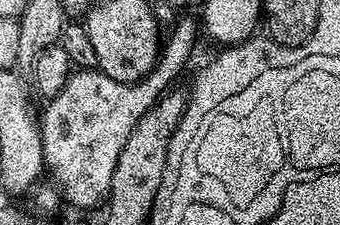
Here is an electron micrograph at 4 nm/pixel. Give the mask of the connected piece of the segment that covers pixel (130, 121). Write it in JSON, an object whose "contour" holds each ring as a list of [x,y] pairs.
{"contour":[[[182,18],[170,30],[170,35],[165,35],[158,53],[158,63],[152,68],[152,72],[142,81],[121,82],[112,80],[112,76],[103,74],[97,68],[78,68],[71,73],[70,79],[60,88],[56,97],[45,103],[46,111],[40,114],[40,129],[42,132],[42,161],[45,169],[50,170],[53,185],[59,195],[66,198],[74,206],[94,206],[97,202],[105,203],[110,193],[112,184],[112,172],[116,170],[116,160],[120,158],[120,152],[132,136],[136,124],[148,112],[151,106],[162,97],[174,83],[174,77],[185,68],[190,60],[190,53],[200,38],[200,26],[197,21],[190,18]]]}

